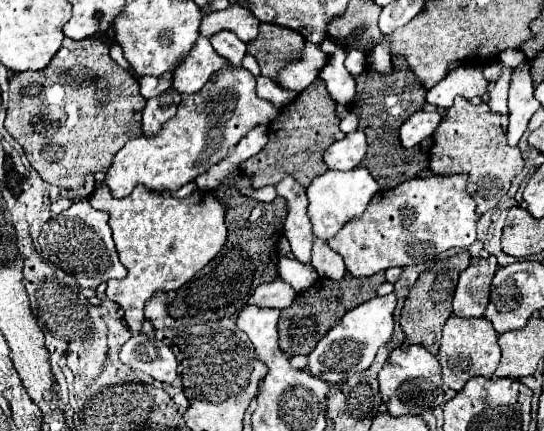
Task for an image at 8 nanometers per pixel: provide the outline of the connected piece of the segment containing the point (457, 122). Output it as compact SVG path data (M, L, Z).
M455 98L453 106L443 114L437 130L433 132L433 146L429 150L429 168L437 174L443 170L449 172L467 172L467 192L469 196L477 202L477 214L485 214L487 210L495 208L499 200L507 194L511 180L523 170L525 160L521 156L521 150L517 146L509 146L503 126L501 126L501 116L491 112L487 104L473 104L467 98Z

